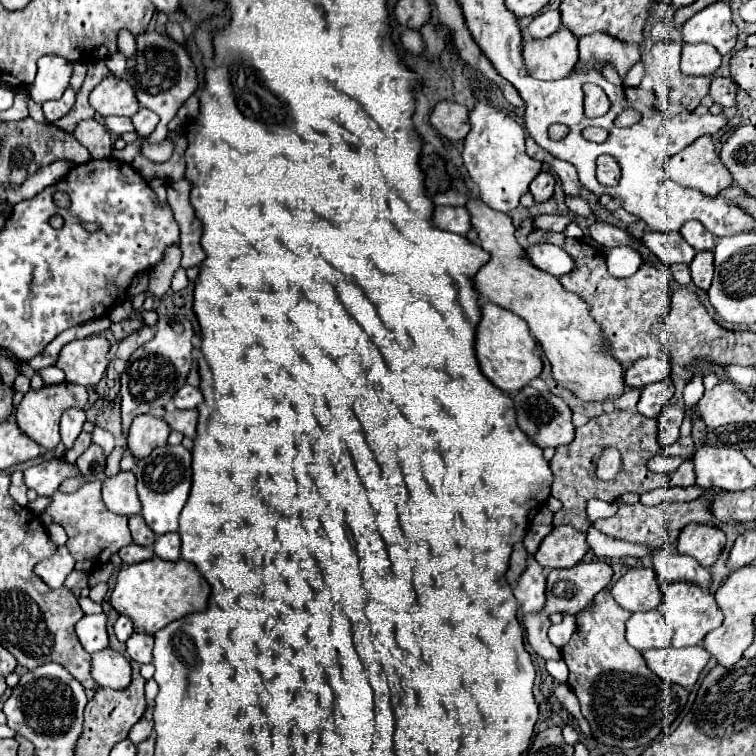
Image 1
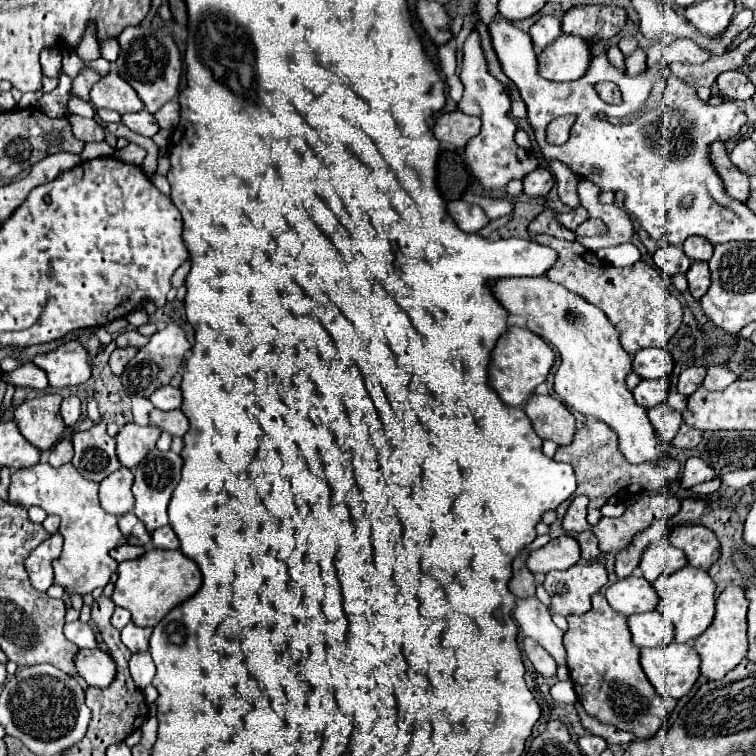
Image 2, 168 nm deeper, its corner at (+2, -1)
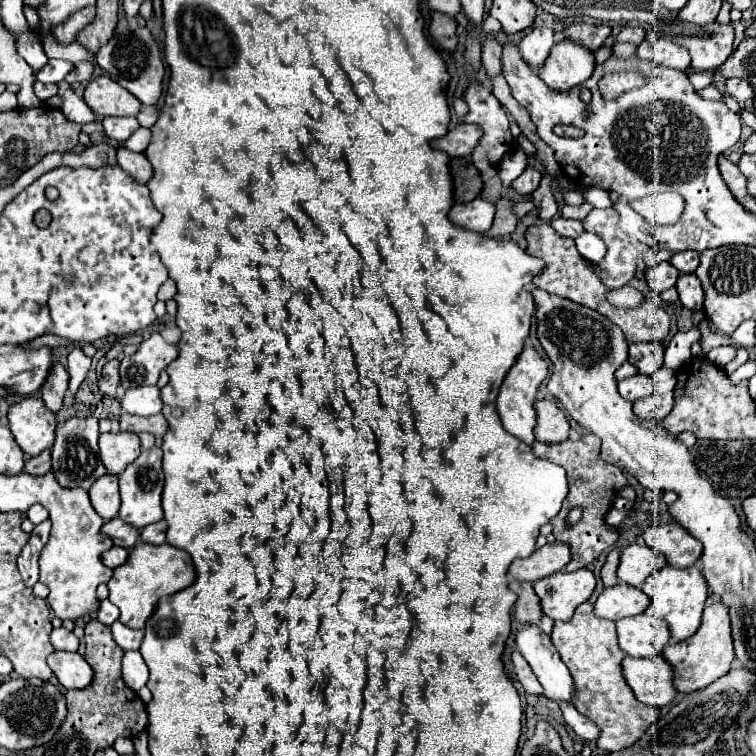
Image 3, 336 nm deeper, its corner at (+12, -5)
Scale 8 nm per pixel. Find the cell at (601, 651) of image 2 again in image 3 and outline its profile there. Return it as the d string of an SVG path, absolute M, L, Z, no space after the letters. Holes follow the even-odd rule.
M590 601L578 605L570 621L554 621L552 643L558 649L562 661L566 663L574 679L574 687L576 687L574 707L602 729L602 735L596 743L600 749L608 753L620 751L636 743L644 735L648 725L658 721L660 711L656 707L648 707L640 703L632 695L632 689L624 683L624 677L620 677L620 663L626 655L618 647L614 623L596 617L592 613Z

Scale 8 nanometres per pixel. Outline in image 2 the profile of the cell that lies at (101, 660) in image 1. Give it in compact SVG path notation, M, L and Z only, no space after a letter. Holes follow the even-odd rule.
M86 649L78 651L74 657L78 673L84 681L92 687L108 687L116 679L116 665L110 653L100 649Z

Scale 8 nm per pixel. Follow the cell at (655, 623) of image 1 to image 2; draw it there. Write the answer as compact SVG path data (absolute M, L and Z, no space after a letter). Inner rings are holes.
M658 611L630 615L628 627L632 643L638 647L666 647L674 639L672 623L666 623Z

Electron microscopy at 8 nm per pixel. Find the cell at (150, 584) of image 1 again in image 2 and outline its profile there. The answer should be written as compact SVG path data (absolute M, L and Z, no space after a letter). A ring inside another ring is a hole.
M166 525L166 527L162 527L162 529L152 533L152 545L156 549L148 547L148 551L142 557L132 559L132 561L122 561L118 565L118 581L116 581L116 587L114 587L114 593L112 593L112 601L118 607L126 607L132 613L132 623L138 625L138 627L154 627L174 607L178 607L180 603L190 599L190 595L196 595L196 591L202 585L200 569L198 569L198 565L192 559L188 559L180 551L158 551L158 549L178 549L178 537L176 537L176 533L172 531L170 525Z

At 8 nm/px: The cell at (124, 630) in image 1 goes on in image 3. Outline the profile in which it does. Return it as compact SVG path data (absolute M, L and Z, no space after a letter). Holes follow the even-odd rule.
M106 599L106 601L102 601L102 603L100 603L100 609L98 609L96 619L98 619L100 623L104 623L104 625L112 625L112 623L118 619L118 607L116 607L116 605L112 605L108 599Z

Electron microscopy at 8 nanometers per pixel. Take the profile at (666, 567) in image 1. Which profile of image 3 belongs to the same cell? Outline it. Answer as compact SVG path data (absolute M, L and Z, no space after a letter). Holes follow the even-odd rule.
M632 543L622 549L620 553L620 565L618 565L618 579L632 585L640 587L648 573L660 570L667 564L663 555L652 553L650 547Z

